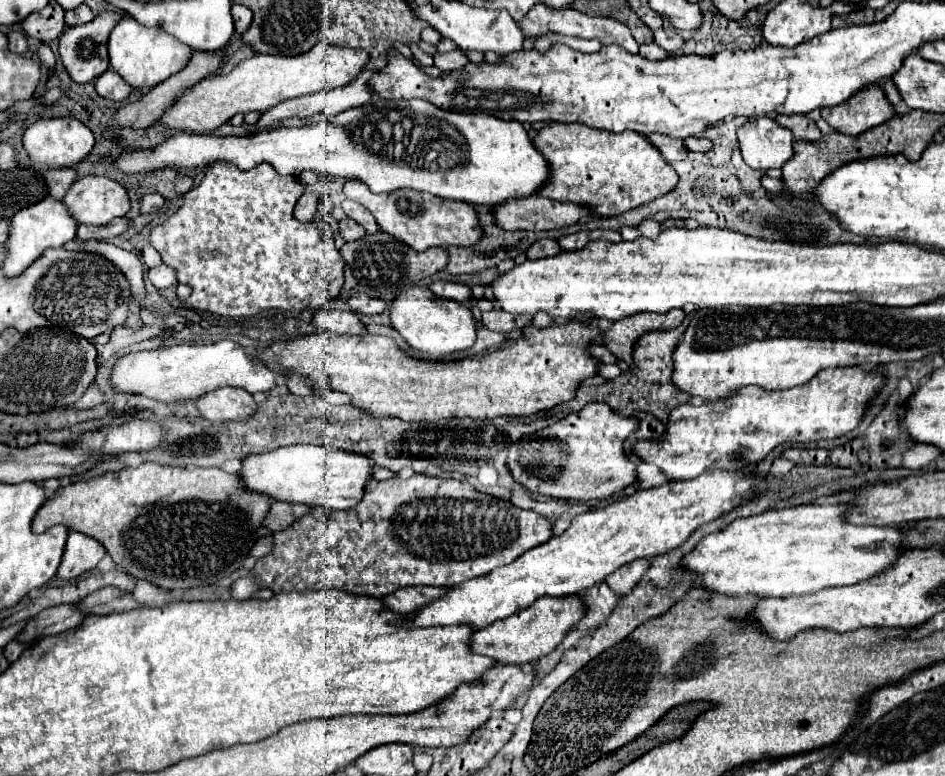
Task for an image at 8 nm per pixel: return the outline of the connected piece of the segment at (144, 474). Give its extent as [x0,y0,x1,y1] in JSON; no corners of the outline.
[32,462,270,590]

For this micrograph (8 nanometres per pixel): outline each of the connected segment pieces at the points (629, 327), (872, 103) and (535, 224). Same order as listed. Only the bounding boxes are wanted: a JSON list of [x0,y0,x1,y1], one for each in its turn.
[[602,309,685,364],[820,84,896,136],[492,194,588,230]]

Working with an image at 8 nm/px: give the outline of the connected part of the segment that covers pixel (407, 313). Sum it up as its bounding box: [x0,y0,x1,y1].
[390,286,476,360]

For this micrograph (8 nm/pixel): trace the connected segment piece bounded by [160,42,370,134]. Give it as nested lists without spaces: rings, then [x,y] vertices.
[[[326,42],[316,44],[314,48],[310,48],[310,52],[304,52],[300,56],[254,54],[252,58],[242,60],[230,74],[216,74],[212,78],[202,80],[194,88],[186,90],[180,96],[180,100],[166,110],[160,122],[174,130],[186,130],[198,134],[212,132],[238,112],[242,114],[248,114],[252,110],[266,112],[268,108],[288,98],[298,98],[346,86],[358,78],[358,74],[366,68],[368,60],[370,54],[366,50],[338,48]]]

